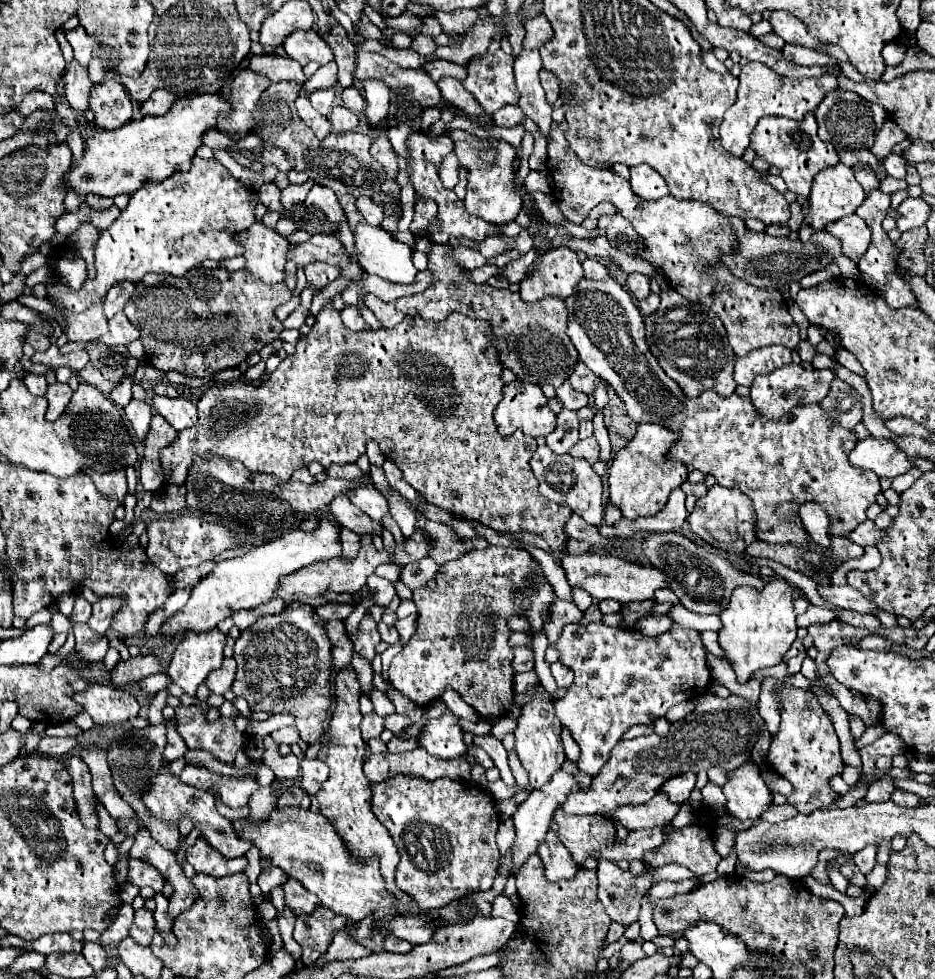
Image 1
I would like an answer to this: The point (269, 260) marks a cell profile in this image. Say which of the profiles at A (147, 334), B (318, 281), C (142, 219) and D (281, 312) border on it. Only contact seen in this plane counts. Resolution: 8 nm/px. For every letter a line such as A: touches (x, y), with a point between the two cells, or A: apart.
A: touches (261, 280)
B: apart
C: touches (239, 233)
D: apart

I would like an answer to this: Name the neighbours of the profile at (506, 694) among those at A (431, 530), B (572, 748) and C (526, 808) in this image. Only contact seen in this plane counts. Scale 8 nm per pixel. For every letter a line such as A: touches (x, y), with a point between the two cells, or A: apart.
A: touches (463, 555)
B: apart
C: apart

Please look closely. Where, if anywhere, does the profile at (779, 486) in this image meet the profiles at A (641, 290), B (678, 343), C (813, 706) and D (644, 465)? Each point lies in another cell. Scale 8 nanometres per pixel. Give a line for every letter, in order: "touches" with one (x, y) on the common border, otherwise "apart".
A: touches (629, 293)
B: touches (671, 377)
C: apart
D: touches (674, 442)

